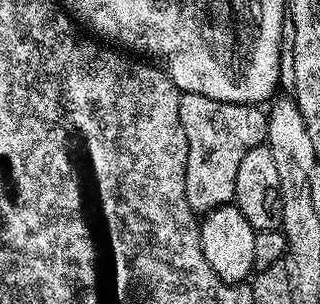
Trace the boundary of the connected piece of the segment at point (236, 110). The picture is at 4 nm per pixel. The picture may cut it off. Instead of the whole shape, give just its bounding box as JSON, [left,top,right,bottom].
[180,93,268,216]

